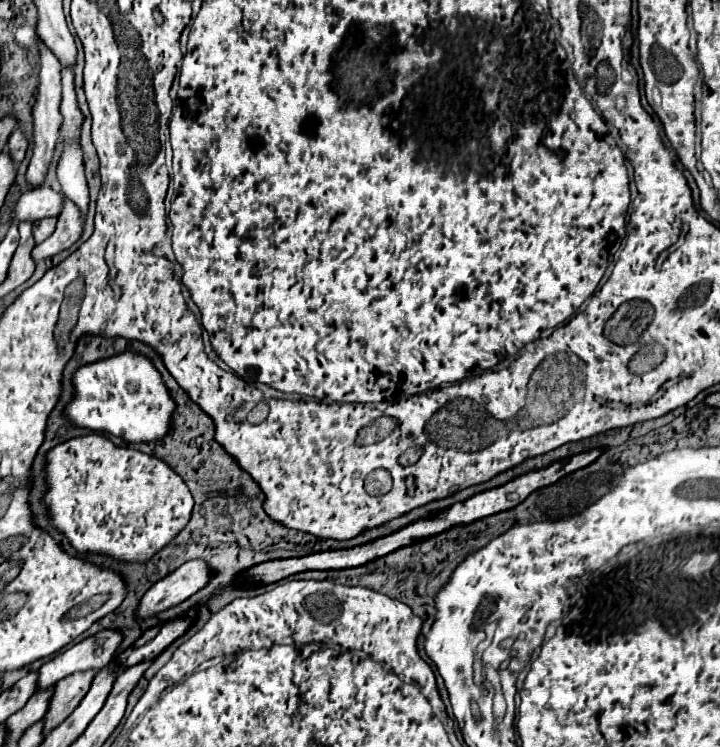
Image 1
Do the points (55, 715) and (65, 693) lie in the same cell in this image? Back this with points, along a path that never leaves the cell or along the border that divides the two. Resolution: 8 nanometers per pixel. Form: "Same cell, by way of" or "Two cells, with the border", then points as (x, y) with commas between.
Same cell, by way of (62, 704)

